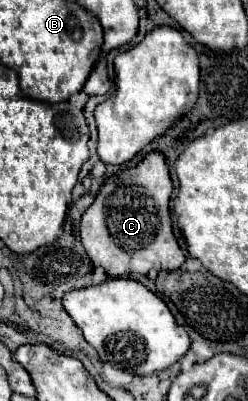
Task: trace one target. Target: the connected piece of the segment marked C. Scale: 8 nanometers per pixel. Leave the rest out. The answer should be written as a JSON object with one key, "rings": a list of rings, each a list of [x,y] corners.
{"rings":[[[151,152],[139,166],[107,178],[95,202],[81,216],[81,242],[91,262],[101,266],[109,278],[125,278],[131,274],[145,276],[149,270],[179,270],[185,262],[185,254],[171,228],[171,192],[173,184],[161,152]]]}

